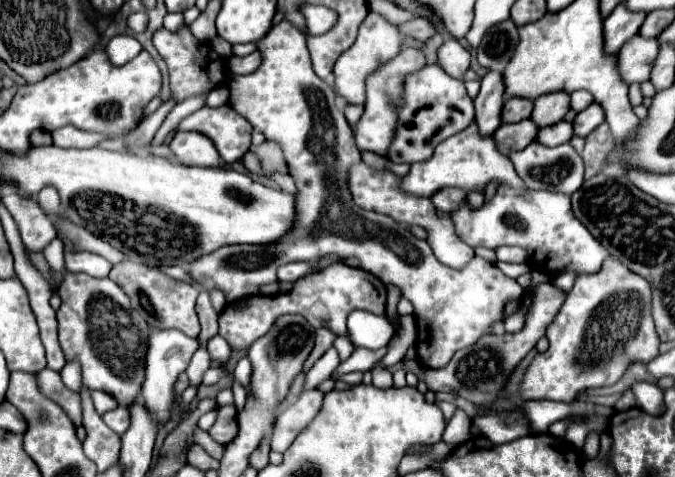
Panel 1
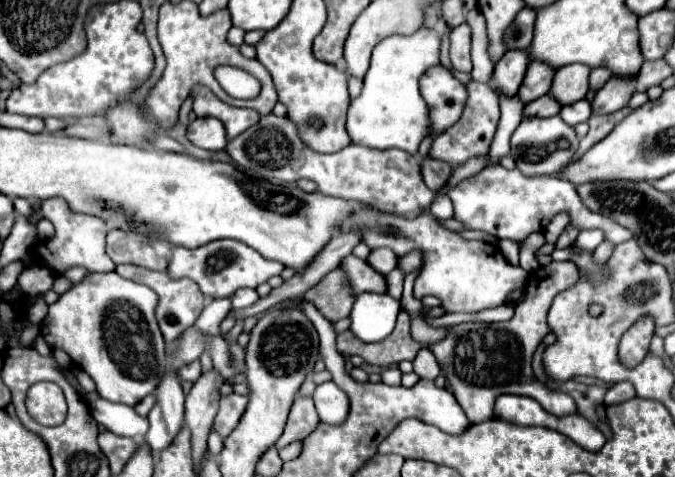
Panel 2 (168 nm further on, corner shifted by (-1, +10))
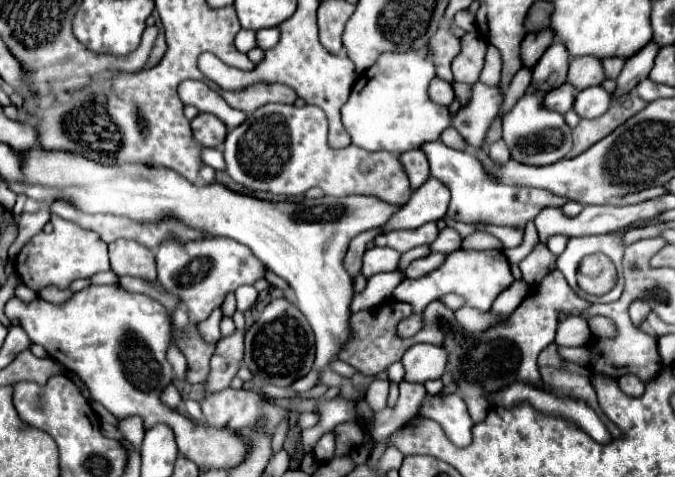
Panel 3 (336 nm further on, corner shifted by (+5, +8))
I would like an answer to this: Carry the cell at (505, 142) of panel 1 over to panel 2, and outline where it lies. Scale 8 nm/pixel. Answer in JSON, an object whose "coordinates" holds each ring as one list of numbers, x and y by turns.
{"coordinates":[[551,94,541,96,539,100,533,100,531,104,525,106,525,116,539,116,539,118,549,118,555,116,563,106,559,104,559,100,555,100]]}

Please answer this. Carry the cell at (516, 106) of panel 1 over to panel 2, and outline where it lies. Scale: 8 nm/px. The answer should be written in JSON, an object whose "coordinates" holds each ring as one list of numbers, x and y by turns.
{"coordinates":[[531,62,525,74,525,80,517,92,517,96,525,102,533,102,539,96,547,94,551,90,551,80,555,76,555,68,547,68,547,64,539,64,539,62]]}

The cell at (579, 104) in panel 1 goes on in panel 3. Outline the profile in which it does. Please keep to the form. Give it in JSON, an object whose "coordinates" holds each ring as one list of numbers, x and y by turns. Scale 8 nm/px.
{"coordinates":[[605,58,603,60,603,72,605,72,605,76,611,78,611,80,615,80,617,74,621,72,623,64,625,64,623,58]]}

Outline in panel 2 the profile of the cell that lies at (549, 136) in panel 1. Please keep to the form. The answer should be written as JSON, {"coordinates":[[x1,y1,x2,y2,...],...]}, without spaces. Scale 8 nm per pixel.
{"coordinates":[[587,98,577,100,575,104,563,106,563,110,559,112,559,116,561,116,569,126,575,126,575,124,579,124,579,122,587,122,591,114,593,114,593,106,591,106,591,100,587,100]]}

